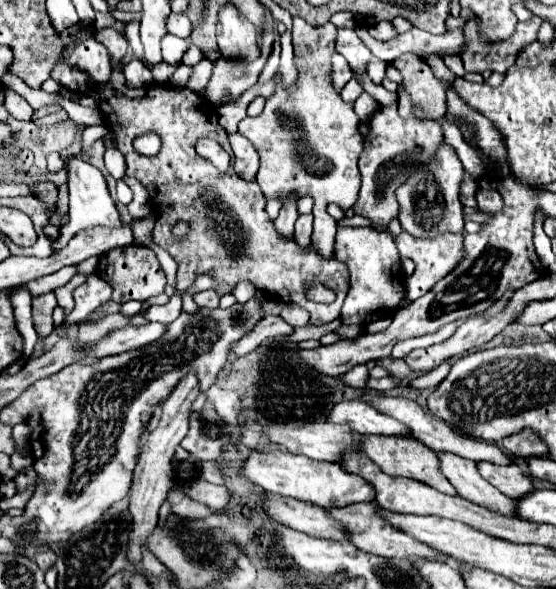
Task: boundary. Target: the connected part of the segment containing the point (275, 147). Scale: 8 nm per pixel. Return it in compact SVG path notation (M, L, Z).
M293 17L293 49L295 57L305 57L303 65L297 65L297 81L291 87L281 83L281 71L275 73L275 93L267 99L259 117L247 117L239 123L239 133L247 137L261 155L261 167L257 183L261 185L265 199L275 195L287 201L291 191L297 197L313 197L313 232L311 243L321 257L333 257L335 243L335 219L327 213L329 203L337 203L343 211L355 205L361 187L361 175L357 159L363 151L363 137L359 135L359 117L353 111L353 103L345 103L331 85L329 59L335 53L333 23L313 27L301 17Z

